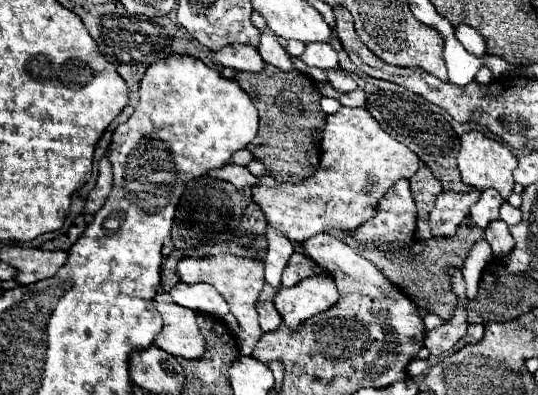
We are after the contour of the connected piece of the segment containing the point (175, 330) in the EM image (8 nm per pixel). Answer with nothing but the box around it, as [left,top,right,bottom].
[154,293,206,359]

